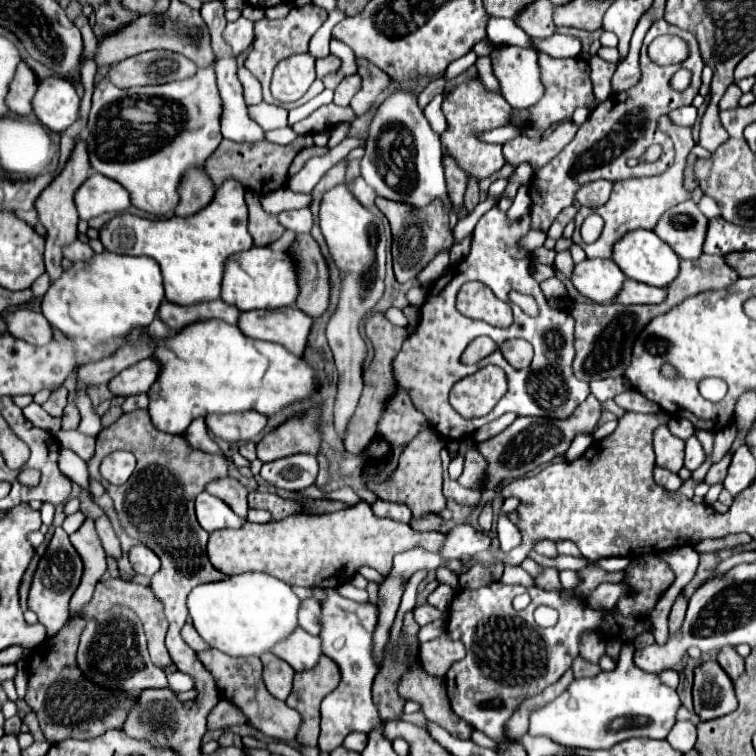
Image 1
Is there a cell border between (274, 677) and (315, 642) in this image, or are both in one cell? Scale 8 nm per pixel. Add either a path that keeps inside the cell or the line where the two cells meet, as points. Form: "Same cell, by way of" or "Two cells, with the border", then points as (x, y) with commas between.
Two cells, with the border (272, 652), (277, 657), (283, 659), (283, 661), (289, 663), (289, 665), (296, 672)

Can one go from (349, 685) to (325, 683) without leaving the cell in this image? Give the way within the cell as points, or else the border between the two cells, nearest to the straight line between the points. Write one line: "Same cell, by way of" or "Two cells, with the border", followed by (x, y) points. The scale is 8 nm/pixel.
Two cells, with the border (318, 747), (320, 704), (329, 693), (332, 693), (337, 688), (340, 681), (338, 665), (324, 654)

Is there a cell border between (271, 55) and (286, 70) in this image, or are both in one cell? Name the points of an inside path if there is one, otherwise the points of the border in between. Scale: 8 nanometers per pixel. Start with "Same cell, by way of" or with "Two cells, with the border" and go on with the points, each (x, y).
Two cells, with the border (277, 103), (270, 90), (275, 67), (283, 59), (288, 58), (288, 56), (309, 52)

